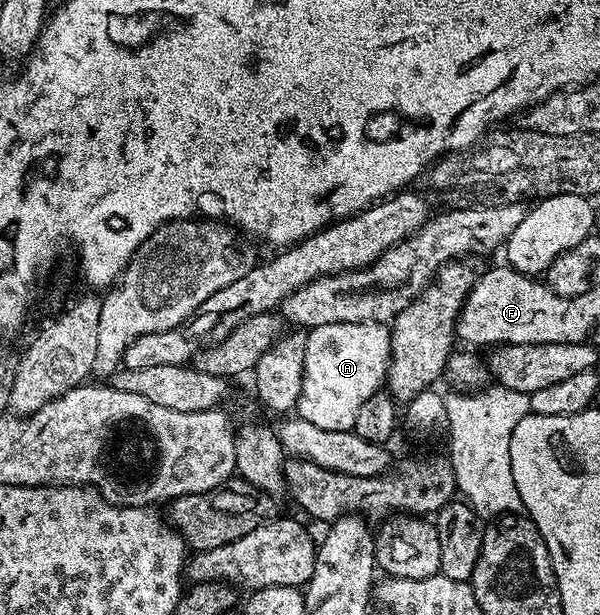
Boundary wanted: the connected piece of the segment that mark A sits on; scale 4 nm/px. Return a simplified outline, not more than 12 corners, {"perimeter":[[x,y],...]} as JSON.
{"perimeter":[[385,322],[306,335],[297,417],[353,430],[390,368]]}

